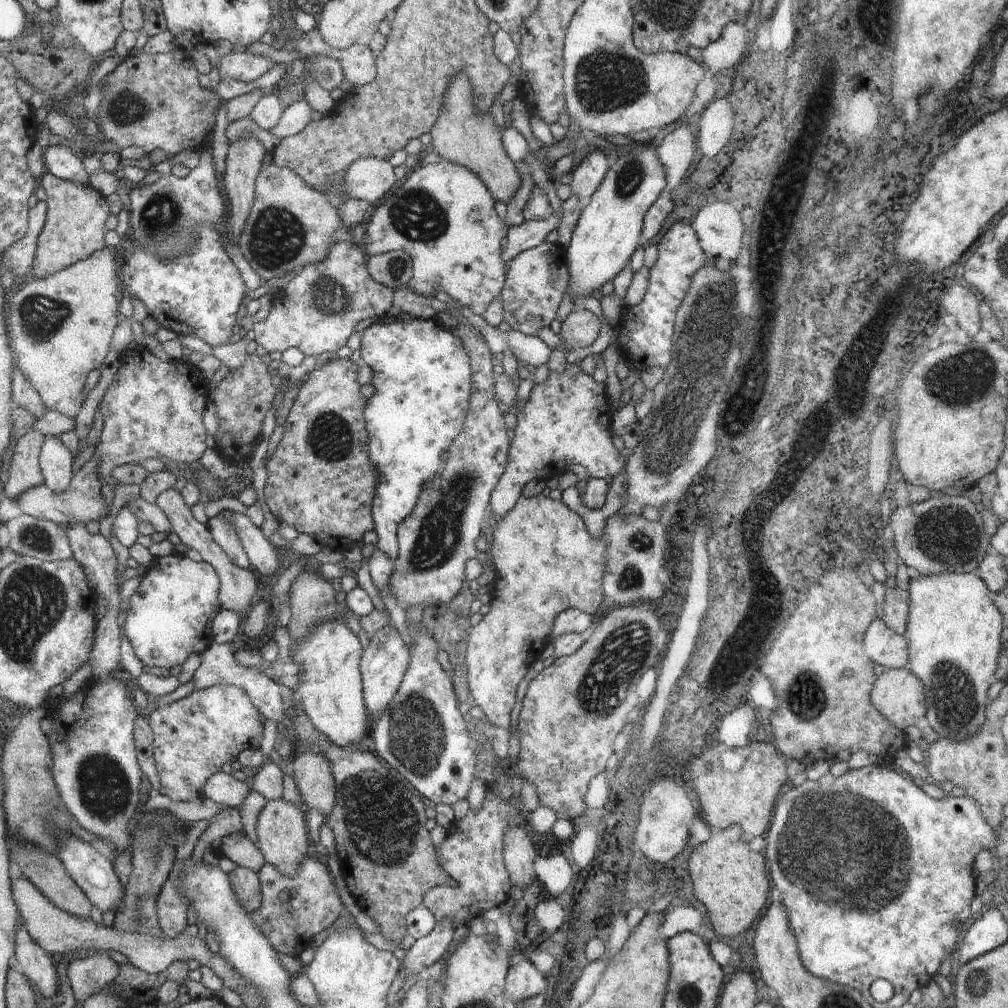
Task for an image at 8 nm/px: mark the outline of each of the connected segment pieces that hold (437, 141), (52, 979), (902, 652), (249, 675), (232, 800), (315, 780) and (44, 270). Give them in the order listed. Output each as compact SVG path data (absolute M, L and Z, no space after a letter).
M458 73L453 76L449 87L445 90L441 111L435 120L434 126L430 129L430 134L432 136L433 152L439 154L443 161L459 164L473 172L486 185L495 200L508 202L514 192L518 190L521 178L513 160L506 154L505 148L502 146L501 130L496 126L490 110L488 110L488 113L481 113L475 107L471 93L471 82L466 75Z
M24 924L16 933L15 957L20 962L24 974L38 986L43 998L59 998L57 968L50 961L50 956L30 938Z
M875 618L864 636L866 656L886 669L908 668L909 646L904 636Z
M212 643L204 652L200 666L194 673L193 691L199 691L213 687L214 685L234 685L243 688L250 697L252 704L267 718L278 722L289 723L289 710L286 709L286 704L283 702L280 695L280 687L270 680L266 675L263 675L256 669L243 667L236 662L234 653L230 651L232 643Z
M220 770L206 781L203 794L226 807L238 808L250 790L246 778L241 775L229 775Z
M301 750L294 756L292 770L304 808L316 809L326 818L335 805L335 780L329 762L318 752Z
M46 171L40 176L38 185L42 185L42 188L46 190L47 217L44 228L37 240L31 274L34 278L40 280L52 276L54 273L60 272L62 269L68 268L78 261L86 260L94 252L104 250L107 247L104 242L104 236L108 231L106 220L108 220L113 206L109 206L106 203L105 196L90 184L80 186L69 180L58 178Z

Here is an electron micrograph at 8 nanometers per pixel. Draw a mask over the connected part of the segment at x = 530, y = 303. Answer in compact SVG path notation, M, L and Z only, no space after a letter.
M546 241L517 254L508 263L508 272L501 292L501 305L504 320L510 329L535 336L536 331L542 326L550 327L571 280L565 254L564 246Z

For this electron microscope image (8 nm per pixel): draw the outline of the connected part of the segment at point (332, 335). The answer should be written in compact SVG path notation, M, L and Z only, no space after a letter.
M351 236L340 238L329 246L324 260L303 266L288 286L276 289L271 295L272 308L262 322L254 322L252 337L257 344L267 351L284 352L290 346L297 346L305 356L318 356L322 352L332 352L346 346L346 340L352 334L354 326L366 318L382 316L392 308L394 291L378 284L367 273L368 256L363 249L358 248Z

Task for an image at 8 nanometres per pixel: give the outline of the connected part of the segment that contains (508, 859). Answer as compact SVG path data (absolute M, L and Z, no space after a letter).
M508 827L503 840L503 861L512 886L523 890L537 874L533 869L536 851L526 830Z

